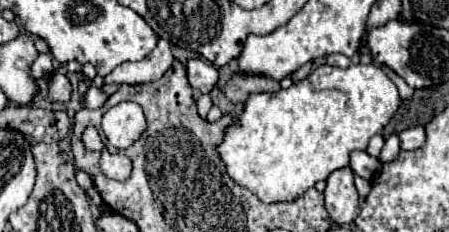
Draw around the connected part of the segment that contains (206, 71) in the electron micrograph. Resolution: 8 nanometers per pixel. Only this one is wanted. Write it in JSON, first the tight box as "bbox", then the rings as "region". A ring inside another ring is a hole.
{"bbox":[187,59,217,93],"region":[[[191,59],[187,63],[187,79],[193,89],[201,93],[209,93],[217,83],[217,69],[215,65],[203,61],[203,59]]]}

